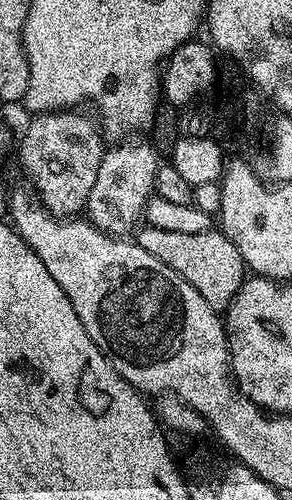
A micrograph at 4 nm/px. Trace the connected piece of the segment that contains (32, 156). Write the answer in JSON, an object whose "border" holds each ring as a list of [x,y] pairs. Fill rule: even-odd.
{"border":[[[69,109],[37,114],[32,117],[20,143],[23,171],[32,179],[39,201],[59,219],[75,216],[85,208],[106,150],[99,124],[80,113]]]}

